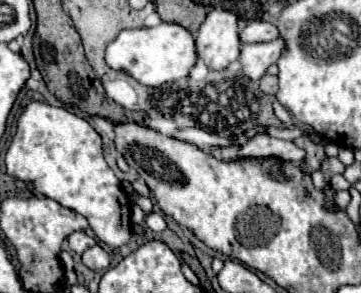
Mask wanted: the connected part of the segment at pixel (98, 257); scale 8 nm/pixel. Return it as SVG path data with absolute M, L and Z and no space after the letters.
M95 244L83 252L83 264L91 270L105 270L109 268L109 254L99 244Z

